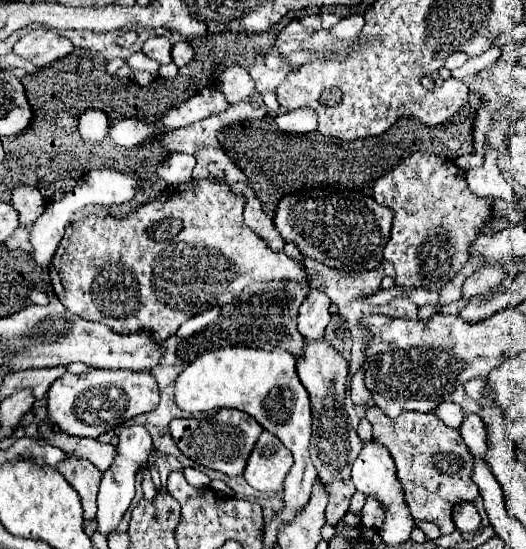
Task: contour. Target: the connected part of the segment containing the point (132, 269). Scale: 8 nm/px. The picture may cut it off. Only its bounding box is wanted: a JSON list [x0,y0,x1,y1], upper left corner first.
[50,180,312,344]

